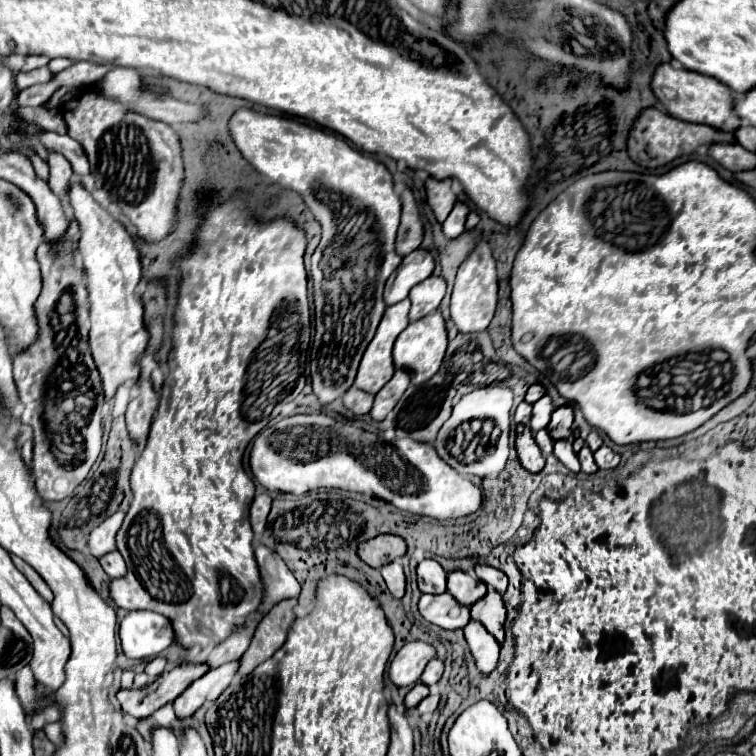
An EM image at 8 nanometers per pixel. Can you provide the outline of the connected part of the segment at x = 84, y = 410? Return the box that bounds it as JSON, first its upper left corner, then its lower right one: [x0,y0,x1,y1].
[13,218,105,502]

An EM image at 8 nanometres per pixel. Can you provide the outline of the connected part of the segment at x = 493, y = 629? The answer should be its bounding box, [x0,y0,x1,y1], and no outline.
[471,592,505,646]

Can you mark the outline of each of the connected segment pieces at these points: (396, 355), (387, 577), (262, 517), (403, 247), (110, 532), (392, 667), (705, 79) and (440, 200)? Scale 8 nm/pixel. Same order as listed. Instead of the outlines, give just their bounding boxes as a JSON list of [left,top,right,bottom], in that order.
[[393,312,447,386],[381,558,405,598],[249,494,271,538],[397,188,425,256],[89,512,125,558],[389,642,435,686],[651,64,741,132],[425,176,457,222]]

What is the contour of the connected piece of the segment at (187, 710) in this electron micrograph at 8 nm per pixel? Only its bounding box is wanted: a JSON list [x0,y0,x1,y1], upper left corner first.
[175,660,239,718]

